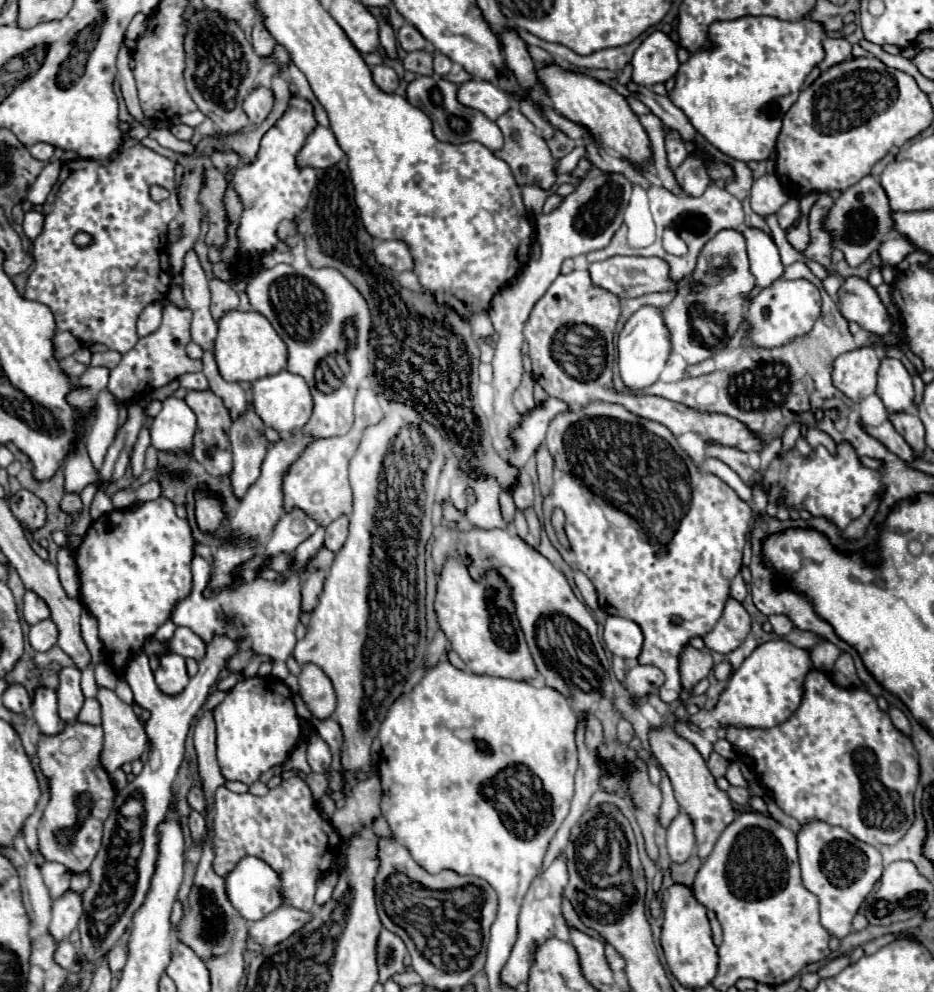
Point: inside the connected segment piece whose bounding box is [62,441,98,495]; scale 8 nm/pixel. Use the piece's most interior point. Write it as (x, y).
(78, 471)

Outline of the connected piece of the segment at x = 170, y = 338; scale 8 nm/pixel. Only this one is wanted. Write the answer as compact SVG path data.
M168 305L164 309L160 329L150 333L148 337L138 339L138 343L126 355L122 355L122 361L110 371L110 381L108 381L108 389L114 393L114 397L120 403L128 403L130 399L136 399L146 391L162 387L172 379L178 379L182 373L202 371L202 361L190 359L186 355L186 345L190 343L190 323L192 315L188 309L178 309L174 305Z

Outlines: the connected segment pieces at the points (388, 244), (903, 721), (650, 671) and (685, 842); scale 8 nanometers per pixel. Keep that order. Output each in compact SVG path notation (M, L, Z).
M378 241L374 247L374 257L384 267L396 269L396 273L412 269L412 257L402 241Z
M892 707L888 715L890 715L890 719L892 719L894 727L896 727L900 733L904 733L906 737L910 737L910 735L912 735L912 727L910 727L910 721L908 721L908 717L906 717L906 715L904 715L900 709Z
M636 665L626 673L626 689L634 695L658 693L662 683L664 675L654 665Z
M680 813L668 827L668 853L674 863L684 863L694 853L694 823L686 813Z

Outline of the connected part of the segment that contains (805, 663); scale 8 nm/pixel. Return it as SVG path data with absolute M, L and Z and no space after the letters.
M770 639L760 643L744 663L732 673L726 689L720 693L718 703L710 711L698 711L692 715L692 723L700 729L718 729L718 727L754 727L770 729L778 723L784 723L794 715L798 703L804 695L804 679L814 669L810 651L794 647L784 639Z

